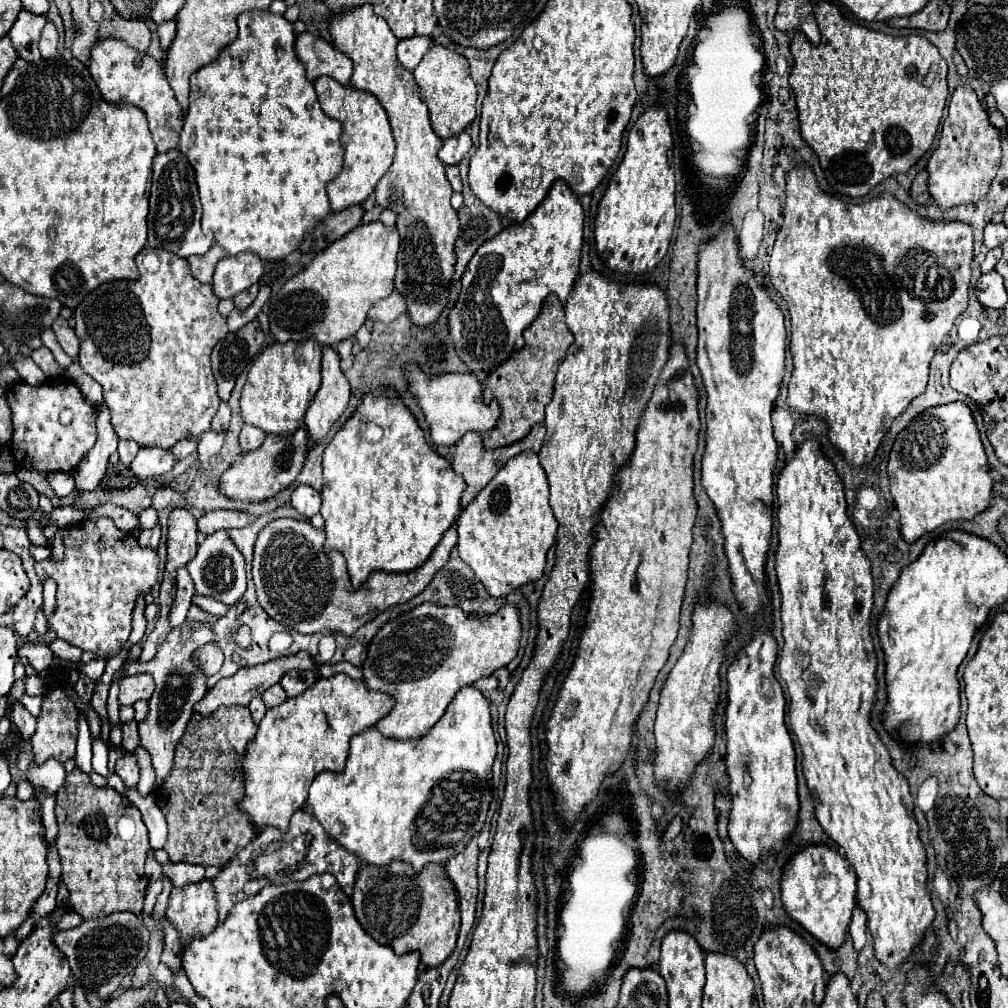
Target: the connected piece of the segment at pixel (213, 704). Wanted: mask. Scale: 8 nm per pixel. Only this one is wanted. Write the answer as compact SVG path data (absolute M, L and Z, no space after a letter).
M299 652L299 654L295 654L295 656L283 656L283 658L275 658L275 660L271 660L271 662L259 664L259 666L243 668L243 670L239 670L237 674L219 680L211 690L207 690L205 698L195 704L193 712L209 716L209 714L213 714L219 706L233 706L233 704L249 706L249 702L251 702L255 696L261 696L269 686L277 684L277 682L281 680L281 676L287 674L289 670L313 670L313 672L317 672L317 664L315 664L315 660L313 660L307 652Z

